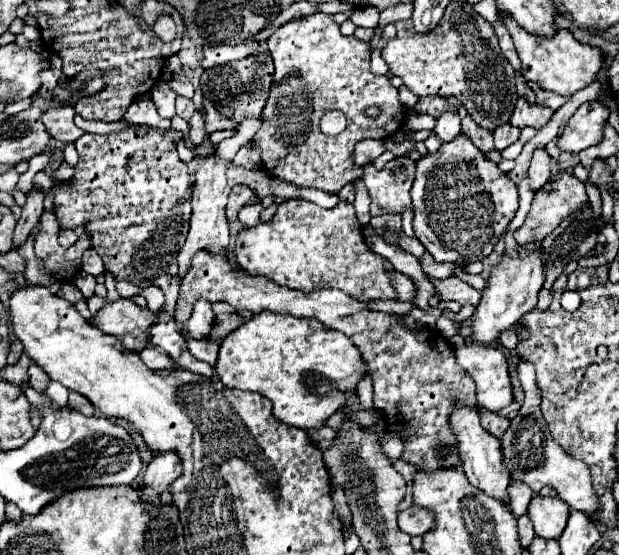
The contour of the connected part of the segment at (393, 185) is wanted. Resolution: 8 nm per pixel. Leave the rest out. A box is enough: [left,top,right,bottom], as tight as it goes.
[361,158,415,216]

